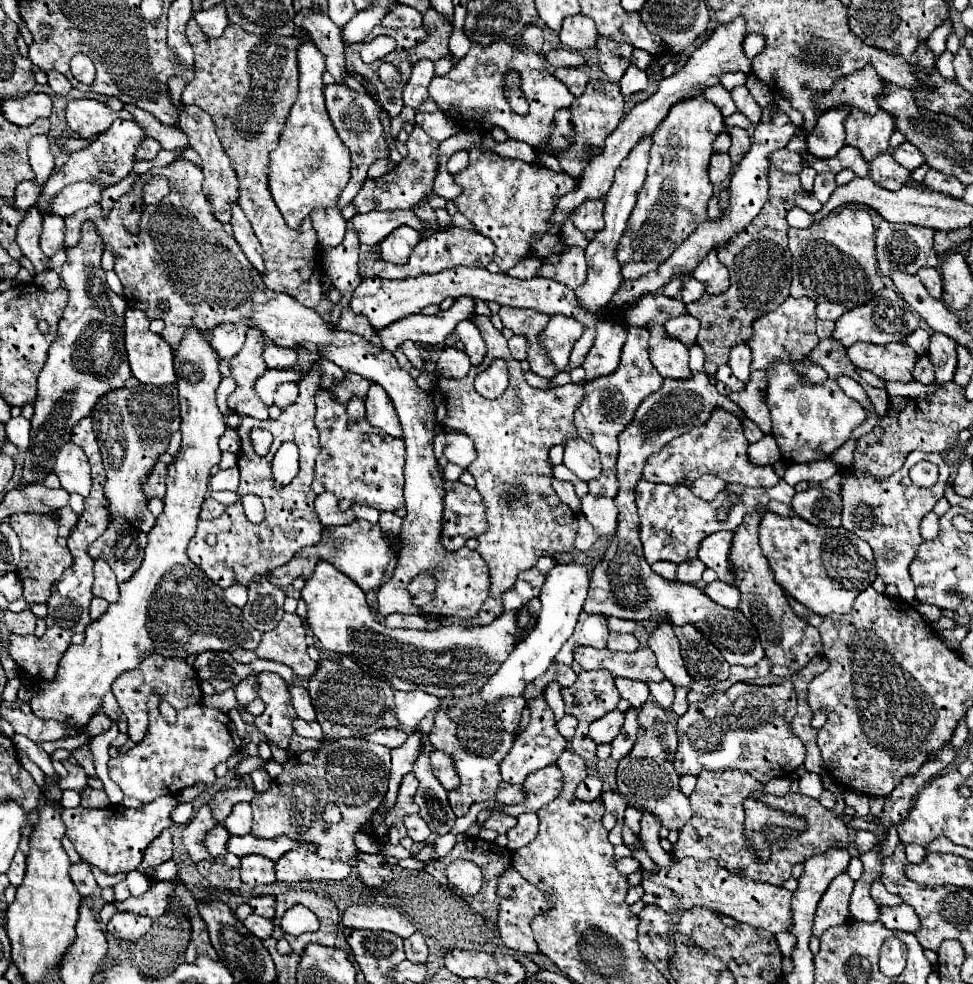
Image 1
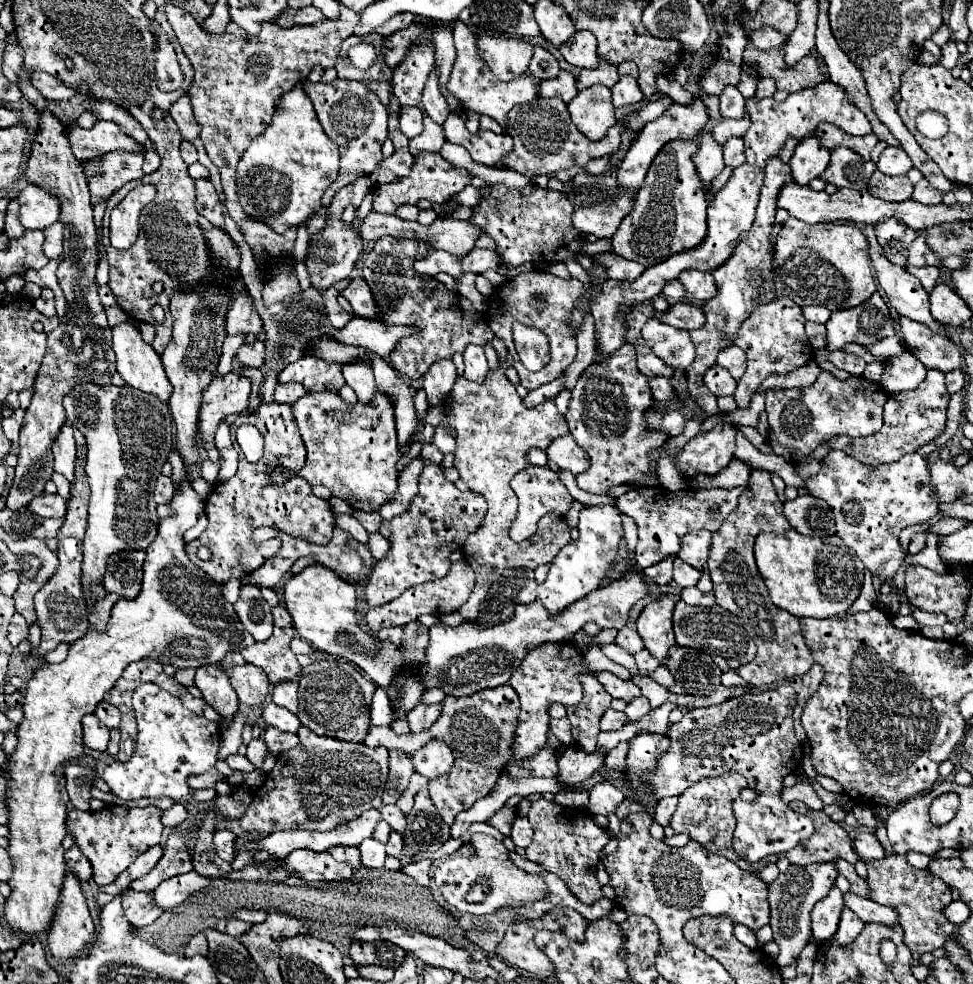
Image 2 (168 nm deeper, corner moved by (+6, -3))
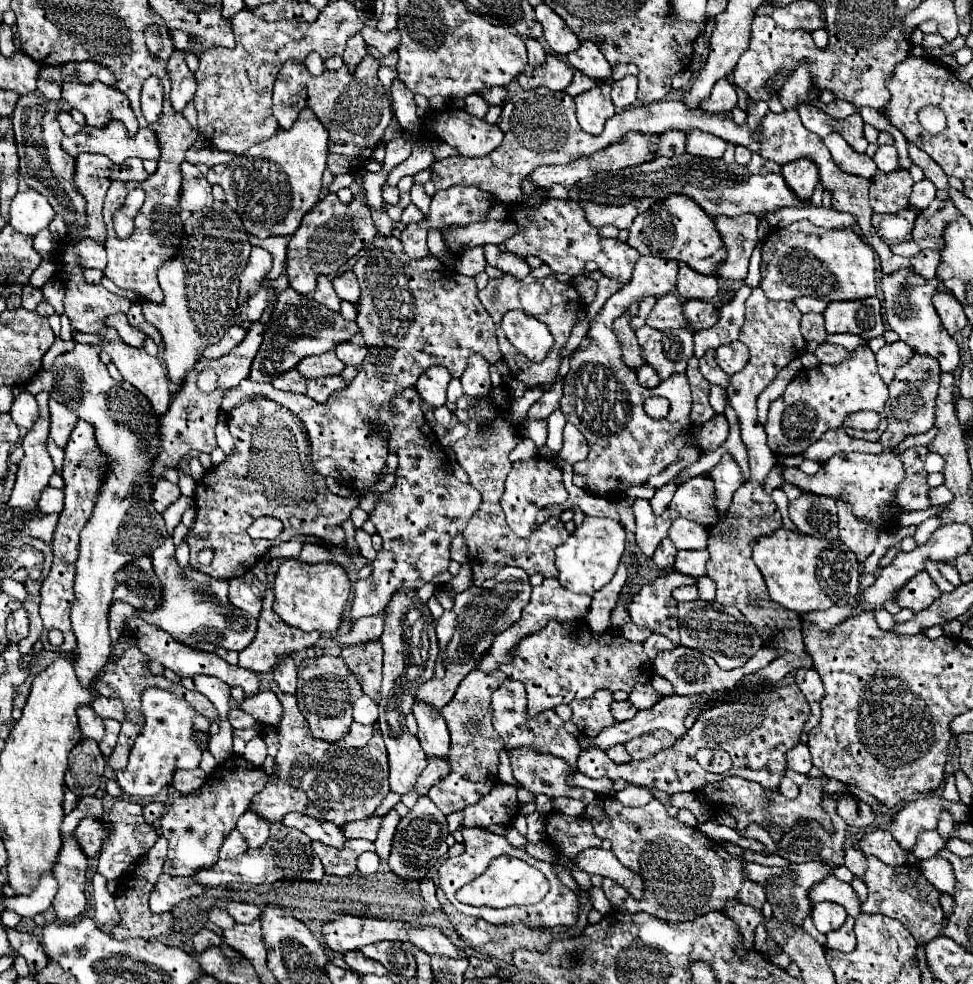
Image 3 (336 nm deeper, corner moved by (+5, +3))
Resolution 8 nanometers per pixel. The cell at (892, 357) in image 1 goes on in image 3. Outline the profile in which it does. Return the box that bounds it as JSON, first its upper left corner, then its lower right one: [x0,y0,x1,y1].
[814,344,848,364]

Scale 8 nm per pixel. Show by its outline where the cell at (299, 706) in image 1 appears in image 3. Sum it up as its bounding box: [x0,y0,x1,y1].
[274,656,296,694]

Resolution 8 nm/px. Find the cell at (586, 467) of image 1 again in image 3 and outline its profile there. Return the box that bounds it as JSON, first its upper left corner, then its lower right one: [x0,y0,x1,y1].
[558,424,588,464]

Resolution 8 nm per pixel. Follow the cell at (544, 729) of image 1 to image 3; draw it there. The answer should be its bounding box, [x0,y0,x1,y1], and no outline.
[498,620,654,714]

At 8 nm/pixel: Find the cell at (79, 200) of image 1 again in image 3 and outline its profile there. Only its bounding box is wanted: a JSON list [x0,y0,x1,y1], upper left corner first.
[8,190,54,236]

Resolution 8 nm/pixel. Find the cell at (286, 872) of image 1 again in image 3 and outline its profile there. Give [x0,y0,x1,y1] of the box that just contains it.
[314,840,376,876]

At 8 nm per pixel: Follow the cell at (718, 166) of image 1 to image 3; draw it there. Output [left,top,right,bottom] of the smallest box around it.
[686,130,726,158]

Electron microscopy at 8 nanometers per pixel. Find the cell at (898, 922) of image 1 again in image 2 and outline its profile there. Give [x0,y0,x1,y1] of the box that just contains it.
[843,892,899,926]

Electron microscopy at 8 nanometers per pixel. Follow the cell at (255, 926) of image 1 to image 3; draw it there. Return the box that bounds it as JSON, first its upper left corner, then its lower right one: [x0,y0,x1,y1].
[208,906,236,930]

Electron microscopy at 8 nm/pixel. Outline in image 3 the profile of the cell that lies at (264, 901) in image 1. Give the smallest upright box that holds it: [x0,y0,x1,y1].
[226,902,260,924]

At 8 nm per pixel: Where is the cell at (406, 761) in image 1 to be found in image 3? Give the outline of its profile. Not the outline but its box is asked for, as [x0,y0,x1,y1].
[418,566,532,709]

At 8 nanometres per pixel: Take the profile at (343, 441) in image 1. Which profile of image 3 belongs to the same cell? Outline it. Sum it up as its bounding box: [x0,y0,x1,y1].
[222,236,502,494]

